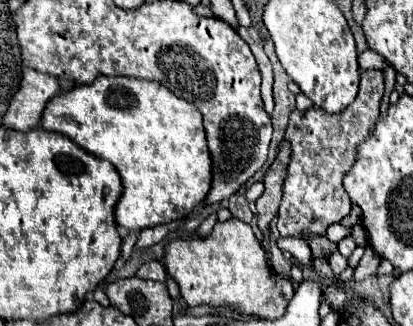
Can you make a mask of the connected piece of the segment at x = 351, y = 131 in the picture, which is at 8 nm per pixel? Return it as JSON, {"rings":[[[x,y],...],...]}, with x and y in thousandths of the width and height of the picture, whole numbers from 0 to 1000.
{"rings":[[[881,215],[872,239],[872,282],[833,344],[789,350],[760,325],[741,344],[712,337],[702,350],[692,423],[707,442],[707,485],[688,552],[688,607],[668,663],[678,724],[731,724],[741,736],[780,724],[799,687],[823,681],[847,650],[847,607],[828,571],[828,546],[857,509],[872,436],[906,405],[920,356],[925,282],[925,221]]]}

